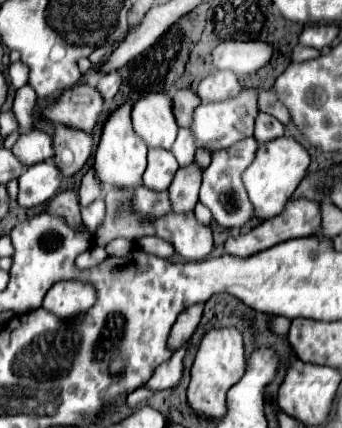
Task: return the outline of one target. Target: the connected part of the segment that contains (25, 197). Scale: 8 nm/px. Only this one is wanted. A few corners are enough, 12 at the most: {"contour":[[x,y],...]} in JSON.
{"contour":[[52,161],[28,167],[18,177],[18,205],[38,207],[60,187]]}

